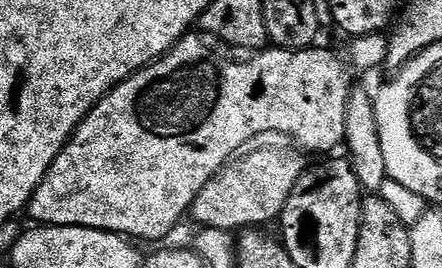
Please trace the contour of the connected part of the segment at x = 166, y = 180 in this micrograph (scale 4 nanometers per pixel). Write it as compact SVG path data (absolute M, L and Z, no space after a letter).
M190 33L181 38L172 49L157 59L142 71L135 72L130 79L122 81L115 90L110 91L97 102L91 109L91 113L77 127L69 144L66 145L55 157L55 161L49 167L49 172L43 177L43 181L37 186L33 198L29 200L27 215L30 215L37 225L47 227L86 227L87 229L99 229L100 231L113 231L117 235L124 235L130 240L137 239L161 239L169 235L177 227L181 218L190 214L195 197L199 197L199 189L215 177L226 163L230 162L242 149L248 148L256 135L265 135L268 131L282 131L285 135L294 135L301 147L309 151L329 151L332 147L341 147L345 142L345 118L347 117L347 105L349 96L355 90L353 75L349 67L333 51L317 51L318 49L306 49L304 51L287 51L284 49L262 49L250 54L249 59L242 63L236 63L233 59L224 59L216 55L197 33Z

